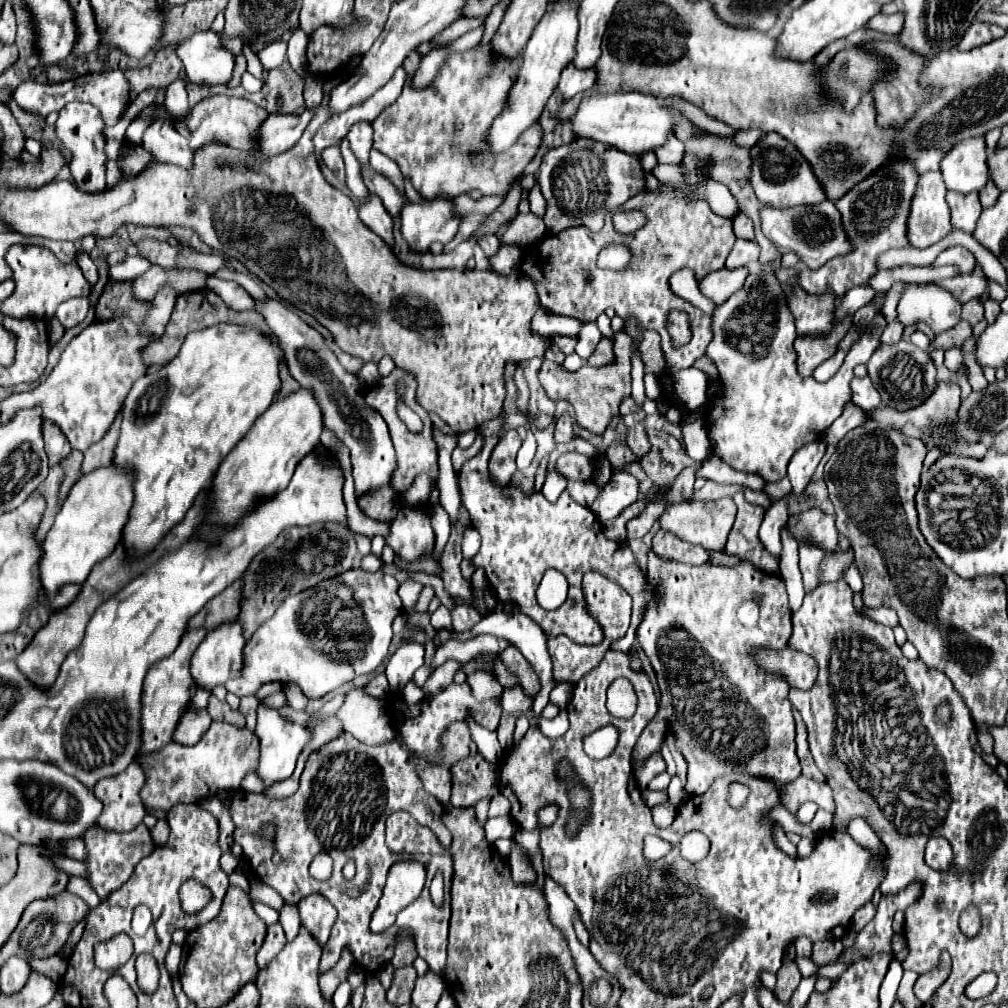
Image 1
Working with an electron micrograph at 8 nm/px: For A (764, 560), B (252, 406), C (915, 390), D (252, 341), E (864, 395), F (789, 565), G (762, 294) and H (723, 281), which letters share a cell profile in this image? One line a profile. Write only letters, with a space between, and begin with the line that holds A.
A
B D
C
E
F
G
H

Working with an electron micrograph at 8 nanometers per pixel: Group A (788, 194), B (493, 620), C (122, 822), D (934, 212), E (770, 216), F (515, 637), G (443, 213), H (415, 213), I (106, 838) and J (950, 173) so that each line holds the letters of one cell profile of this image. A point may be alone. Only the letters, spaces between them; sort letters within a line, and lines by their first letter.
A
B F
C
D
E
G H
I
J

